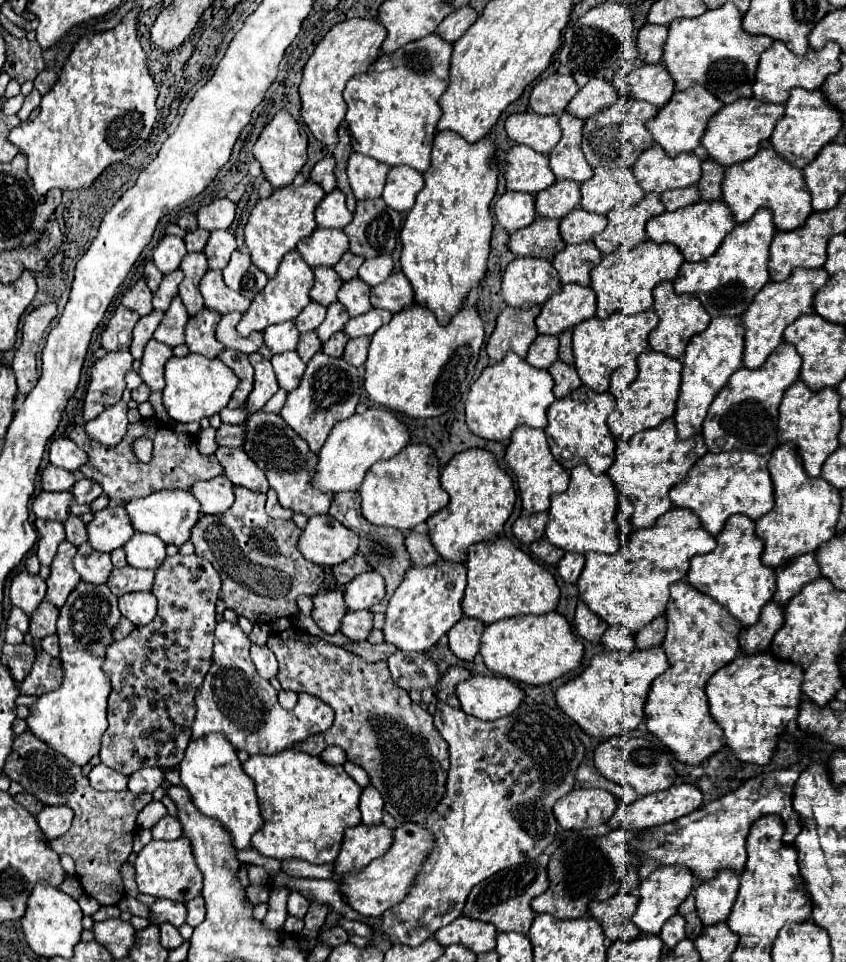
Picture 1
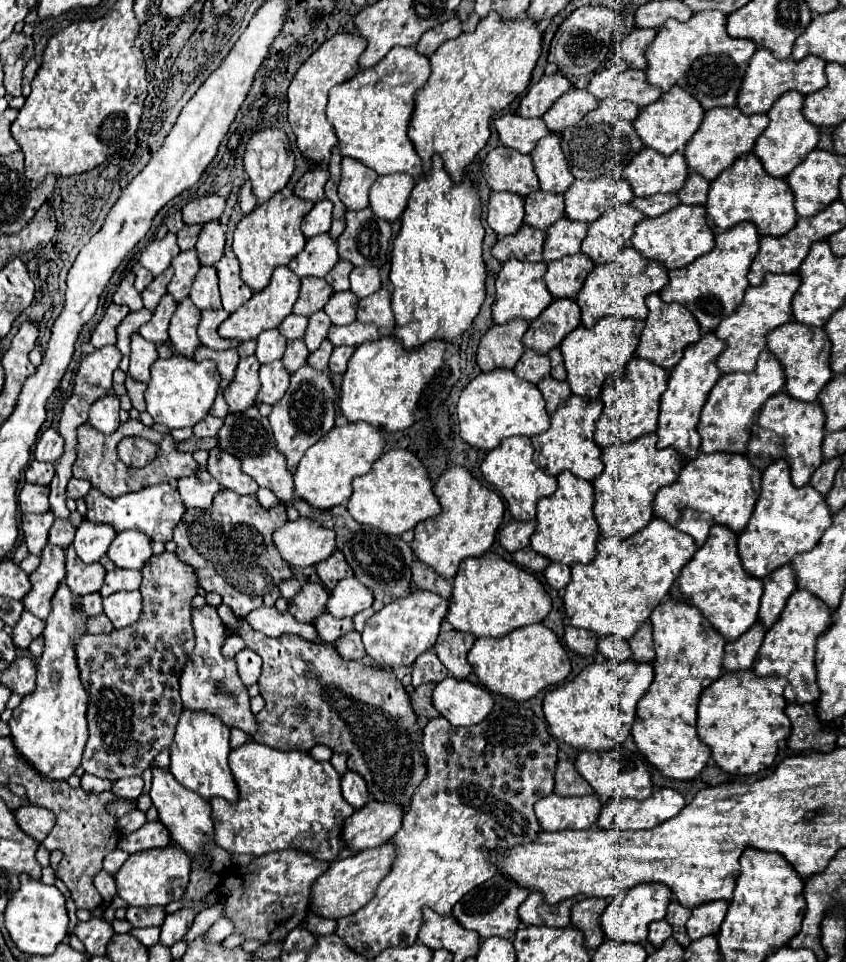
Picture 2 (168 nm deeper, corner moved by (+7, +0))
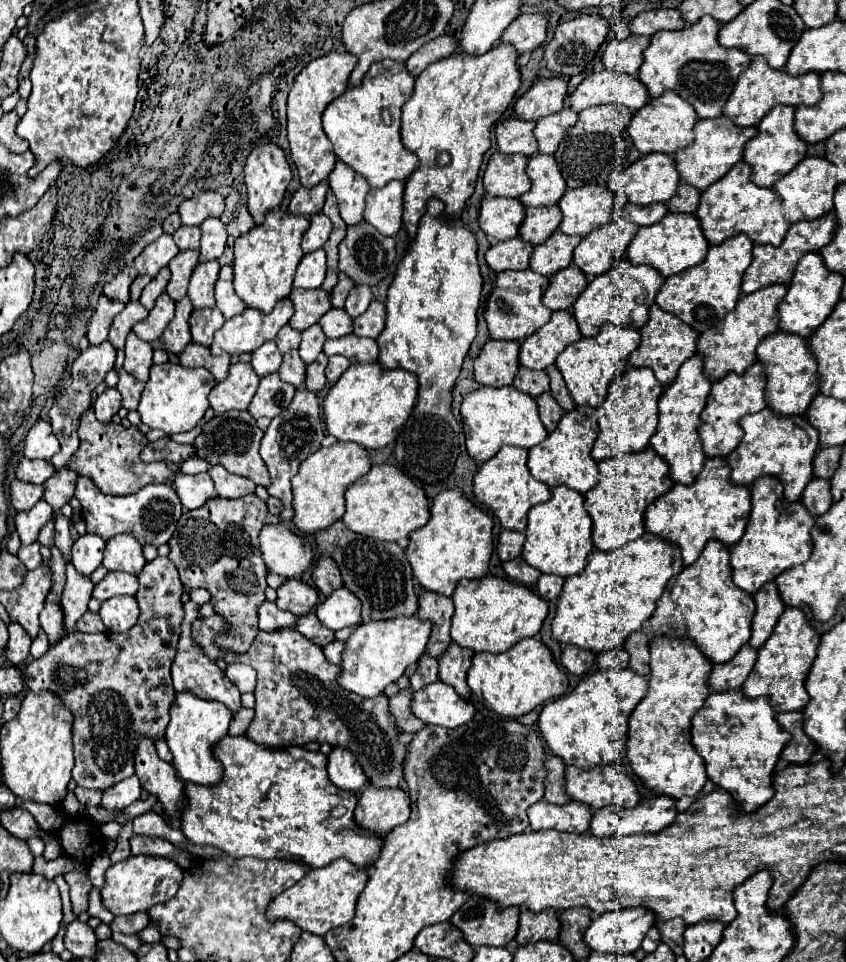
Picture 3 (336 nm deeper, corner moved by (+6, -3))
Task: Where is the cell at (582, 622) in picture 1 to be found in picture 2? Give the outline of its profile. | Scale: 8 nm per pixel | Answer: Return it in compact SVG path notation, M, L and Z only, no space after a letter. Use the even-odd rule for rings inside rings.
M567 625L563 639L565 639L565 645L581 657L593 655L597 651L597 637L591 635L591 631L581 631L581 629Z

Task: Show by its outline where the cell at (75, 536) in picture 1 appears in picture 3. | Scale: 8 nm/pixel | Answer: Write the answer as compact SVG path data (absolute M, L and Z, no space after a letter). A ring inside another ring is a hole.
M50 520L50 522L40 530L38 542L40 542L42 546L48 546L48 548L54 546L54 522L52 522L52 520Z

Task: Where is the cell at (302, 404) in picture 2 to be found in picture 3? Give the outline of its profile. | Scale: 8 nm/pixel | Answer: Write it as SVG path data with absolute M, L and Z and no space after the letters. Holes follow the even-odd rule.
M306 386L298 388L290 406L278 414L276 418L272 418L264 438L262 438L262 444L260 444L260 456L262 460L266 462L268 466L268 472L270 472L270 478L272 478L272 484L268 488L270 496L274 498L280 498L284 502L284 510L280 514L282 518L282 524L286 526L292 526L292 476L298 472L298 466L302 460L306 460L312 452L316 452L324 440L324 416L322 416L322 408L320 408L320 402L318 402L318 396L316 392L308 390Z

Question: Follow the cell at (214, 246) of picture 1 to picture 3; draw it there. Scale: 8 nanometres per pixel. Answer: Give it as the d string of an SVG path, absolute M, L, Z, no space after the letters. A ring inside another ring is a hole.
M208 218L200 224L202 240L200 240L200 262L218 260L224 254L226 248L226 226L220 222L220 218Z

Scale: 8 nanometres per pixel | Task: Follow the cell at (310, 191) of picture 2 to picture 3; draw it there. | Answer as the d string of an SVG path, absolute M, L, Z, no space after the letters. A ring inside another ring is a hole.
M320 182L318 186L314 188L304 188L300 186L294 196L292 196L292 202L290 202L290 212L292 214L302 214L302 216L312 216L312 214L318 214L324 206L324 198L326 198L326 192L330 190L328 182Z

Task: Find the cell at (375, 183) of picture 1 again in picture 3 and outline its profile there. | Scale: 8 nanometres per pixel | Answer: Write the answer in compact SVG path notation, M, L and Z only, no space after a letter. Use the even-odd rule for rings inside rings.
M338 160L328 182L330 182L330 190L336 194L342 220L348 226L362 222L364 198L370 190L370 184L366 182L366 178Z

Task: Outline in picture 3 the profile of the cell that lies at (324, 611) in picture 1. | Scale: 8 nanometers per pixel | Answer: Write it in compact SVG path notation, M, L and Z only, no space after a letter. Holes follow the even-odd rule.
M288 580L284 586L278 588L276 604L280 610L288 610L296 616L304 616L312 612L318 604L318 592L310 584L302 580Z

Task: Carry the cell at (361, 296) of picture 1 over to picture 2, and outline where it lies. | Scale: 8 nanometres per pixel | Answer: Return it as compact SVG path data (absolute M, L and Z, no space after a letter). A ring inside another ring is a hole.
M351 291L345 293L335 293L327 305L323 307L325 313L329 315L333 325L349 325L355 321L355 311L357 311L357 297L351 295Z

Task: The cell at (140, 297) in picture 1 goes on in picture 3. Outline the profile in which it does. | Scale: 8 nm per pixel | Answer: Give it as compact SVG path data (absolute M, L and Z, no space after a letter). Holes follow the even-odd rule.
M130 266L122 268L122 272L110 284L104 284L104 296L108 296L110 300L128 304L130 302L130 284L134 282L136 276L138 276L138 272L134 268L130 268Z

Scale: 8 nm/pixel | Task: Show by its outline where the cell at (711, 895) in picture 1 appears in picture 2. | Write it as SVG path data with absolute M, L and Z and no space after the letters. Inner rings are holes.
M713 901L705 903L697 909L693 909L691 919L687 921L687 935L691 941L701 939L705 935L717 935L719 927L725 919L727 903L725 901Z

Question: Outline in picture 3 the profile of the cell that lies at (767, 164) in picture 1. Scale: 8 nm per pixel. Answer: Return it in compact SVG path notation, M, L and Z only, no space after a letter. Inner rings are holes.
M738 162L724 178L708 186L700 196L696 212L702 232L710 244L722 244L736 234L748 234L754 244L780 246L790 222L782 214L782 200L772 188L760 188L752 182L752 168L746 162Z

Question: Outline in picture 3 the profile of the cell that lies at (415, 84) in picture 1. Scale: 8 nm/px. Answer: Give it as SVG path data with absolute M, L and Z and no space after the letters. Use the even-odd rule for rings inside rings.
M380 60L370 66L360 86L348 86L322 114L324 132L332 140L338 160L360 172L372 188L382 188L392 180L406 180L418 168L418 158L400 140L400 108L412 98L414 80L404 62Z

